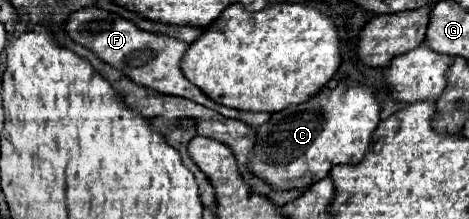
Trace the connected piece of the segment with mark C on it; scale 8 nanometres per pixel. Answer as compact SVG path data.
M350 86L350 88L336 88L326 90L320 96L310 98L304 104L288 106L276 114L270 116L268 122L256 128L256 142L248 156L248 168L250 172L268 182L274 190L300 190L304 186L310 186L322 178L328 176L328 172L338 164L358 164L372 140L372 132L376 130L380 122L380 102L374 94L374 88L370 86Z

